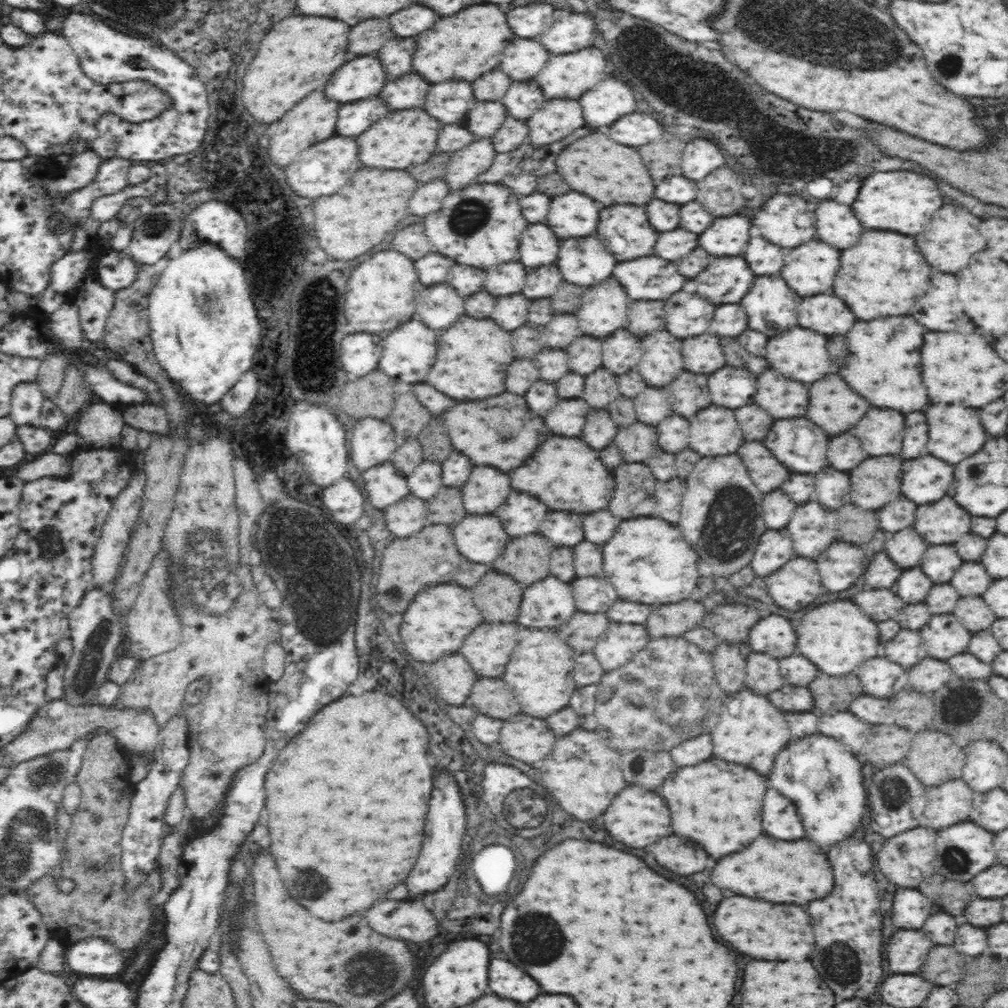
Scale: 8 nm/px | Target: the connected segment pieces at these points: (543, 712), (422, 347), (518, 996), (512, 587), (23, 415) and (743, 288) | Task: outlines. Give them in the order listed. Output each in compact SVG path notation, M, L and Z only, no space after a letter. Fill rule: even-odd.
M520 628L518 644L506 666L504 682L510 686L526 714L546 718L570 704L570 696L576 690L572 678L574 658L576 658L574 650L560 638L556 630Z
M410 320L406 324L402 324L400 328L396 328L394 332L390 332L382 344L384 344L384 350L382 350L382 356L380 356L380 368L384 374L396 378L398 382L408 382L408 384L414 384L414 382L424 382L426 374L430 372L430 368L434 366L434 360L436 360L436 342L438 342L438 332L436 330L430 330L428 326L424 326L422 322L418 320Z
M498 958L490 964L490 990L516 1002L530 1002L542 992L534 978L516 968L512 962Z
M492 570L484 574L472 592L476 596L476 606L480 608L486 622L516 622L522 588L514 578ZM508 600L512 600L512 612L508 612Z
M37 382L17 384L11 393L9 417L17 426L37 424L43 402L44 393Z
M740 256L712 258L708 268L696 278L696 288L714 304L740 302L754 284L754 274L748 262Z

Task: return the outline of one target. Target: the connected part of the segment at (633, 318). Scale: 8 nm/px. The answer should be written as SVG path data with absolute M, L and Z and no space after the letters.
M662 300L652 302L632 302L632 310L628 310L628 330L636 336L644 336L652 330L664 326L666 310Z

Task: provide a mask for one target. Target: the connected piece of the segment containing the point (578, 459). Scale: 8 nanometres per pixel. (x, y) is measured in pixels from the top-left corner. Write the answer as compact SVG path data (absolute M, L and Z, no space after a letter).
M548 436L544 446L520 468L510 472L512 488L530 492L554 510L572 510L578 514L588 514L596 510L606 510L610 498L614 496L614 474L602 464L598 452L592 450L582 438L562 438Z

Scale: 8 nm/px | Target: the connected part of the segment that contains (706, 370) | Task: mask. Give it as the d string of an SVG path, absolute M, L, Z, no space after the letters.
M700 334L696 338L686 338L682 346L684 368L696 374L712 374L724 366L724 352L720 342L712 334Z

